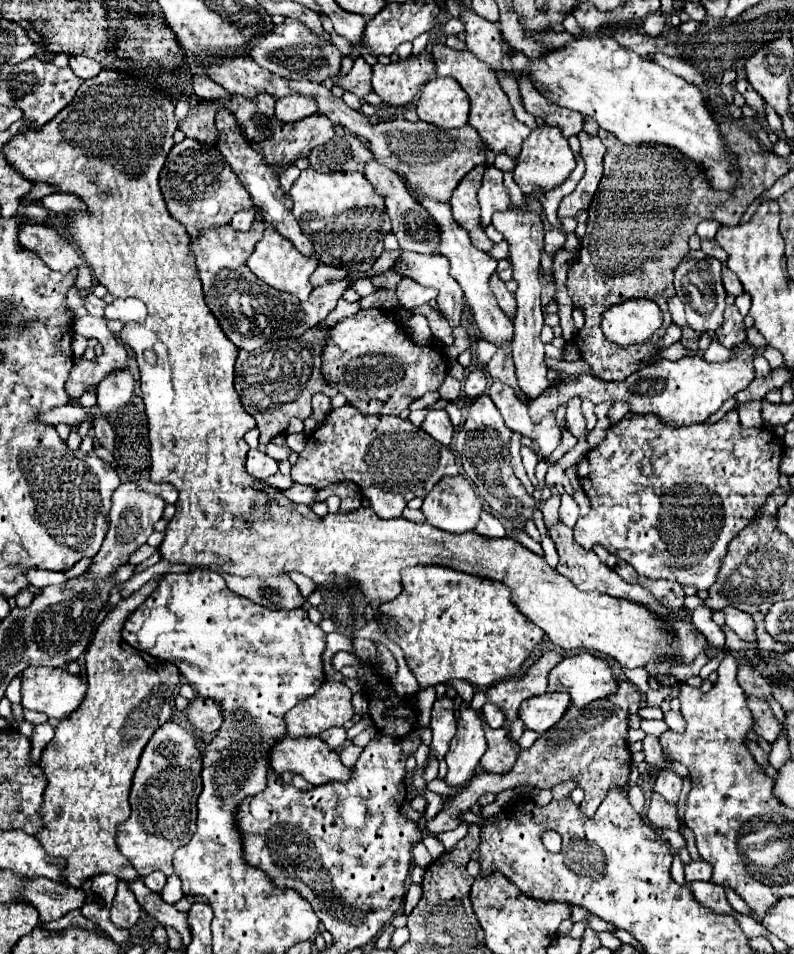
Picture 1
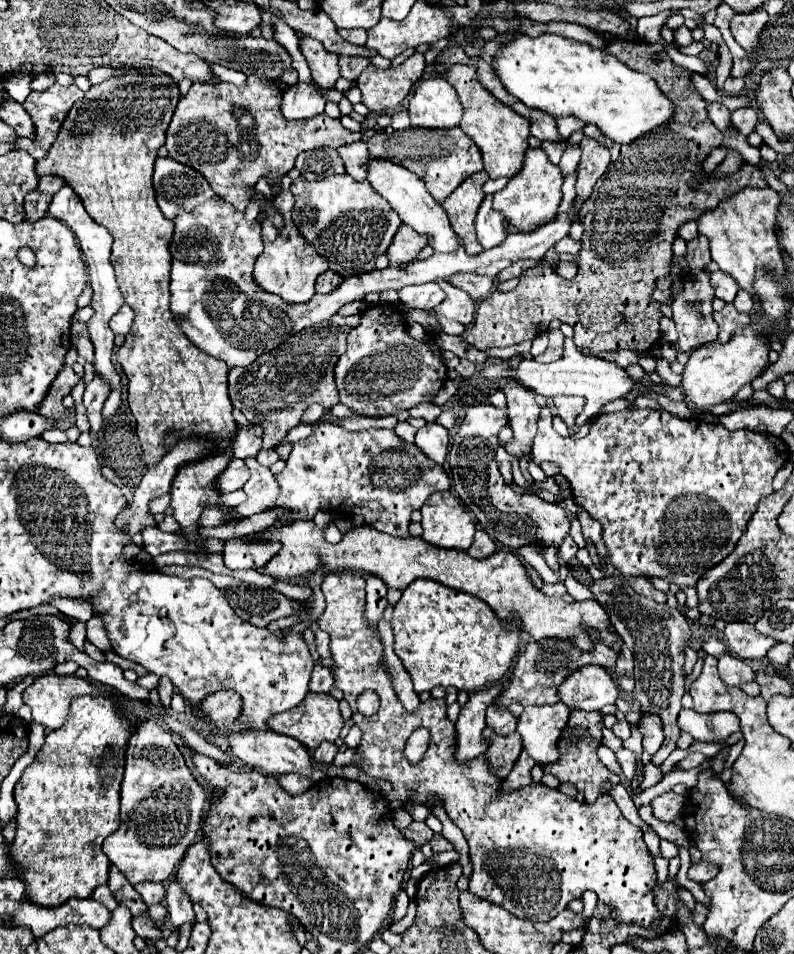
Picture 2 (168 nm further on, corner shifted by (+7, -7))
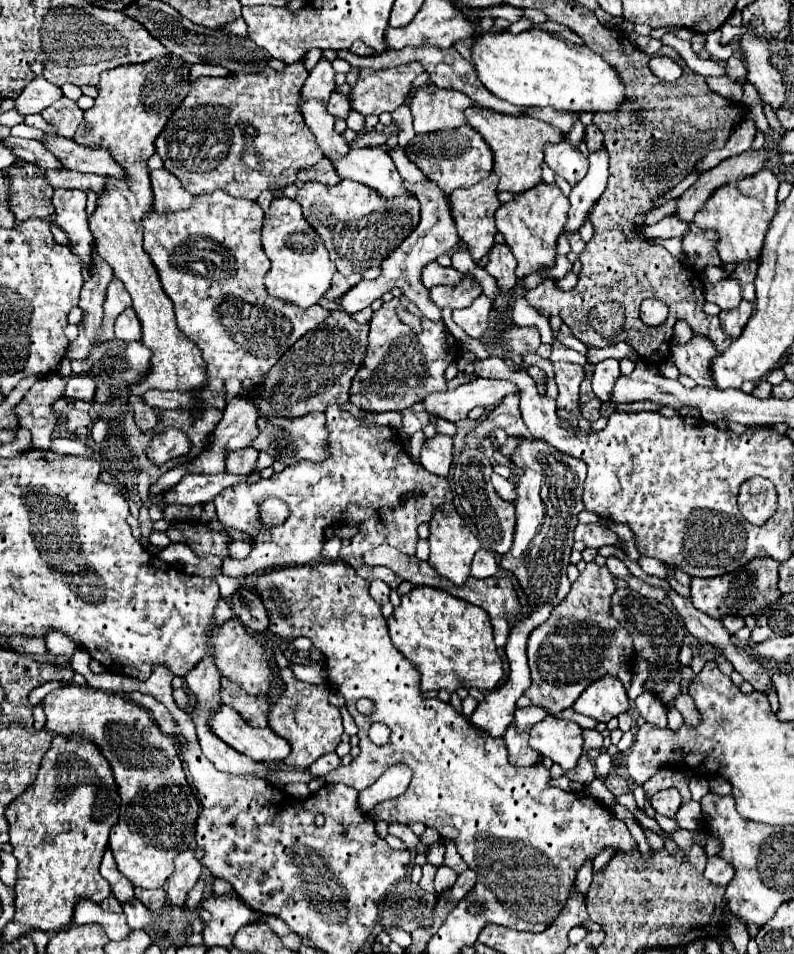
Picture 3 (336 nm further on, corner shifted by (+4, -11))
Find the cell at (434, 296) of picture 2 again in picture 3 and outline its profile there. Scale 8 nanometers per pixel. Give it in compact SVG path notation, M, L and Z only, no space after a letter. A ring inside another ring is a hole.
M466 275L464 281L460 285L456 285L456 287L442 287L442 285L440 287L432 287L430 289L430 301L434 305L438 305L440 309L444 309L444 307L464 309L480 293L482 293L482 289L480 289L478 281L472 275Z

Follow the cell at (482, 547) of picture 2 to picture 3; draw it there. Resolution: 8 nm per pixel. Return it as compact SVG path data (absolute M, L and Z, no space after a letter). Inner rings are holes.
M480 549L474 555L474 561L472 561L472 575L478 577L478 579L484 579L484 577L496 575L496 571L498 571L498 563L496 563L494 553L490 553L486 549Z

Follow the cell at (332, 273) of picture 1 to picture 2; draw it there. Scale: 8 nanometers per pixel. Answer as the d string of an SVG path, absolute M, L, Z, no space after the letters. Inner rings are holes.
M329 269L327 273L319 275L319 279L317 279L317 293L329 293L329 291L335 291L337 285L339 285L343 279L345 279L345 277L343 277L341 273Z

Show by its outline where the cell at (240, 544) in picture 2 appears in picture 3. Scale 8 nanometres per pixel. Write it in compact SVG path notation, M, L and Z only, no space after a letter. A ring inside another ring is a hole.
M330 405L324 415L328 431L328 457L322 463L300 459L294 465L288 465L280 475L274 473L270 479L262 479L258 483L236 483L214 499L218 521L246 533L252 547L246 559L224 559L224 575L250 577L262 575L276 567L314 563L318 561L322 543L326 539L326 525L346 523L358 525L360 535L355 535L346 545L342 545L339 560L354 567L360 577L370 582L380 579L392 589L402 583L402 578L390 574L389 570L362 563L362 555L380 543L388 543L406 555L414 555L418 541L416 527L422 521L430 521L432 511L438 505L452 501L450 483L446 477L432 475L420 463L416 463L400 445L398 435L390 427L360 427L358 417L364 413L358 407ZM270 497L284 501L290 509L290 515L284 523L266 527L260 521L260 503Z

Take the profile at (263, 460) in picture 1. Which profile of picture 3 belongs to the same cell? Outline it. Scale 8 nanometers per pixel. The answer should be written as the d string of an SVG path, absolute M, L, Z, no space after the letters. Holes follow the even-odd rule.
M258 473L252 475L186 475L172 491L164 493L166 503L180 503L180 505L200 505L212 501L218 493L234 483L256 483L260 481Z

